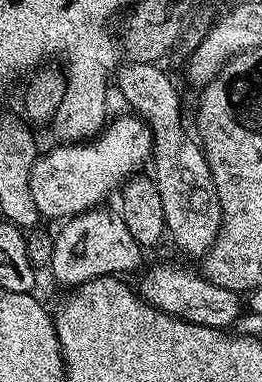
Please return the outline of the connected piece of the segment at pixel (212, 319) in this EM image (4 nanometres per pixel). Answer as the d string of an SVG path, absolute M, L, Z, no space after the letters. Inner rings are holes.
M156 265L153 269L146 269L139 274L141 277L138 292L148 304L161 309L163 313L221 331L231 330L233 328L231 325L239 319L242 297L232 289L218 287L207 281L199 272L191 273L190 270L179 269L176 265Z

